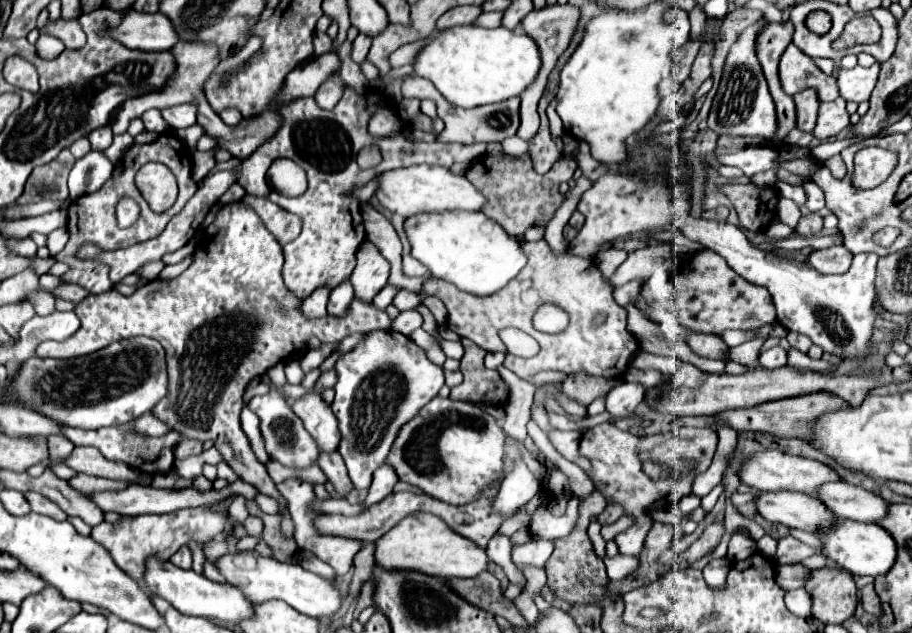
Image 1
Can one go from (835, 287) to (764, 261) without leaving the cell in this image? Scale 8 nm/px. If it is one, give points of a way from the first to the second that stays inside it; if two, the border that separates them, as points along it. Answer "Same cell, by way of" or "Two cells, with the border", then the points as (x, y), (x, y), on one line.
Same cell, by way of (801, 287)

